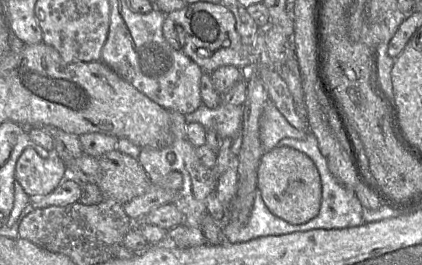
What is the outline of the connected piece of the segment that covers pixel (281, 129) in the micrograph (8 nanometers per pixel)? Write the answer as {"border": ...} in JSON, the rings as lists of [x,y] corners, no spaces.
{"border":[[[268,98],[259,118],[259,138],[265,152],[276,147],[285,137],[305,139],[306,132],[292,126]]]}

